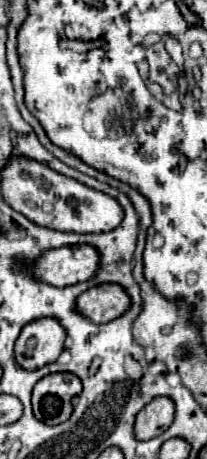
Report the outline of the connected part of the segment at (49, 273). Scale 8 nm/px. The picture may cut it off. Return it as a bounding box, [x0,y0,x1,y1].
[34,245,100,287]

